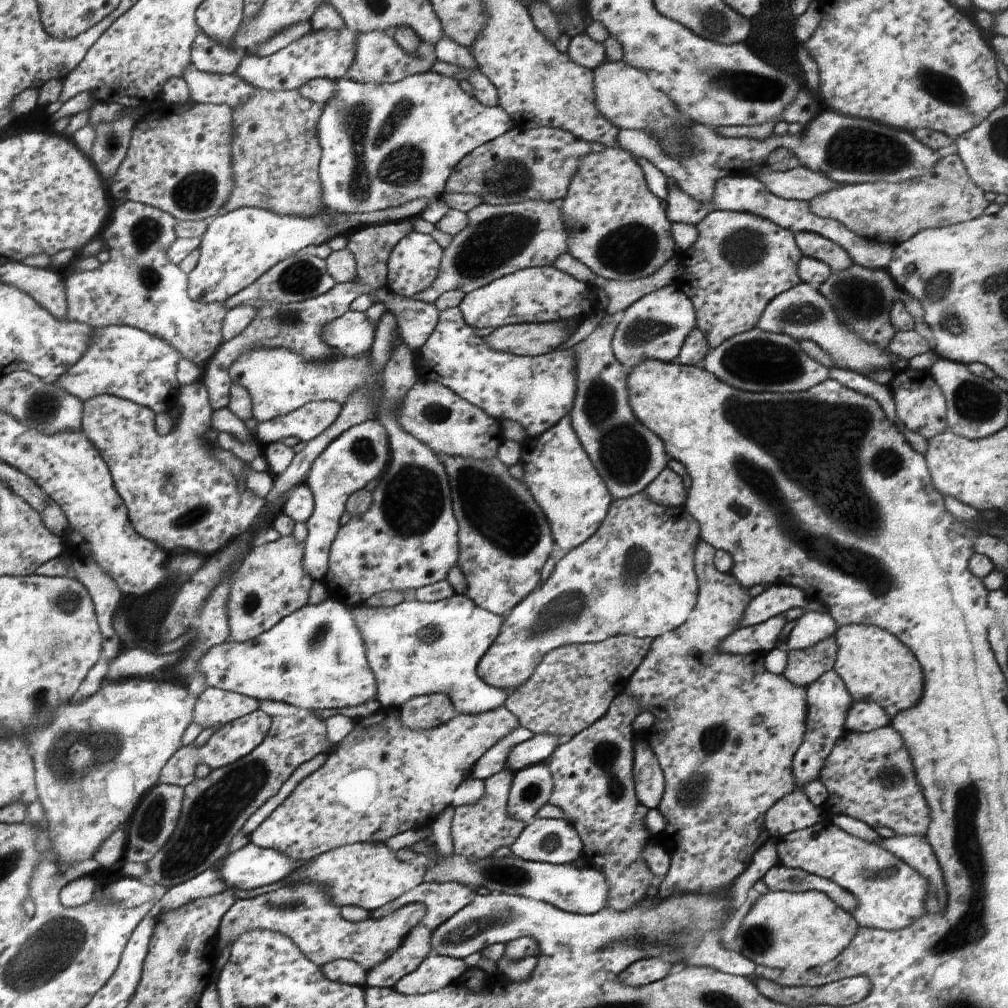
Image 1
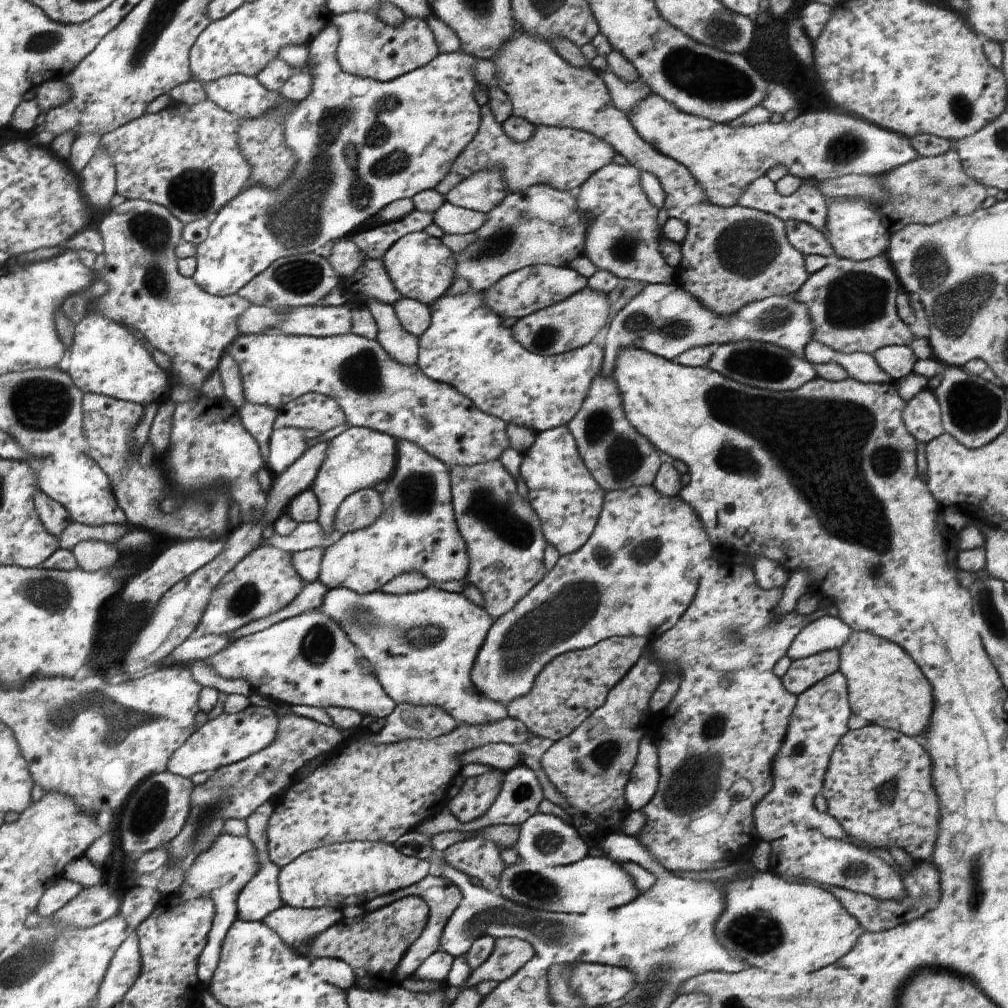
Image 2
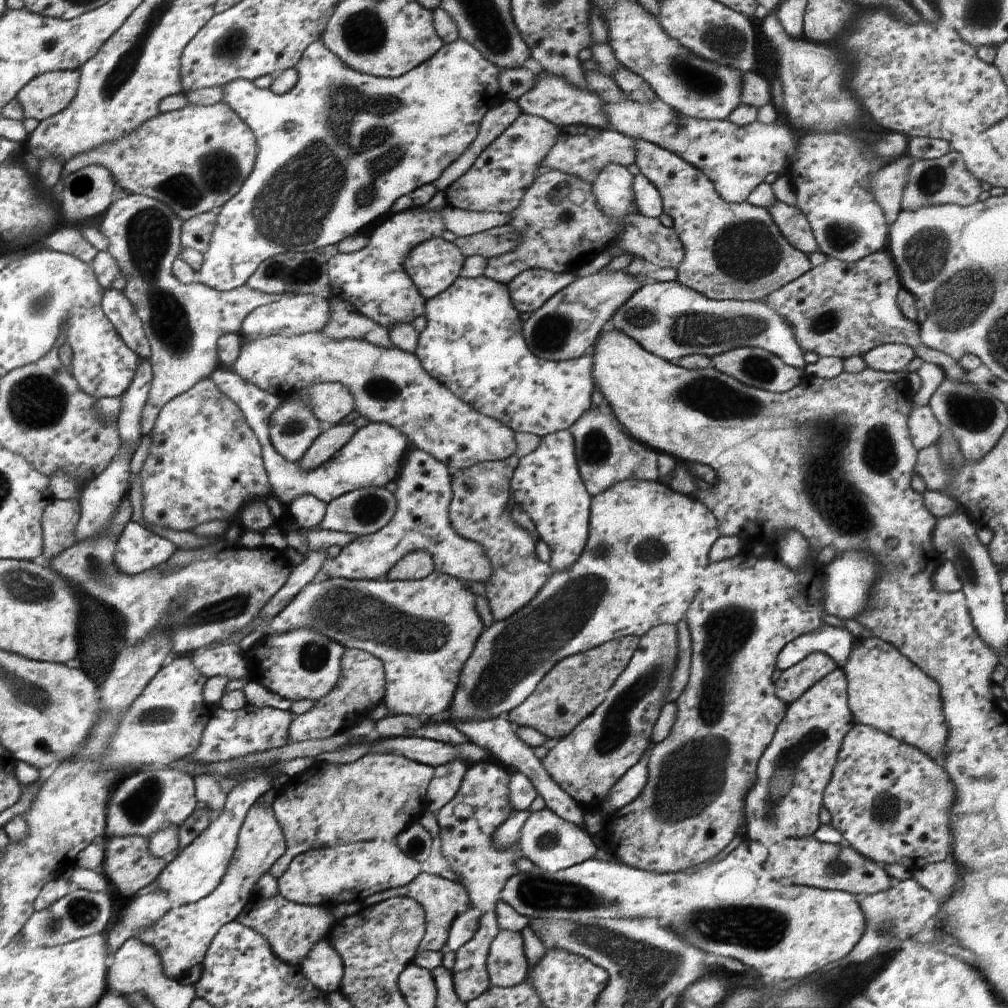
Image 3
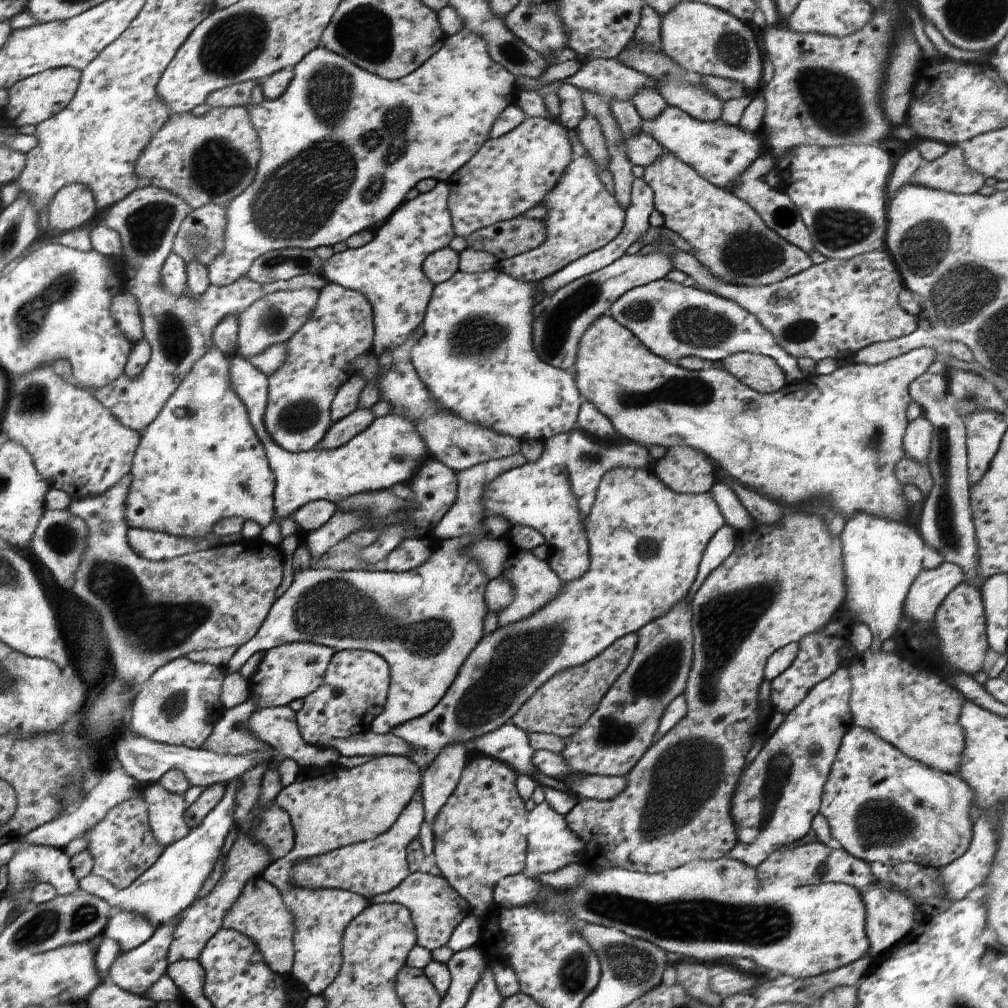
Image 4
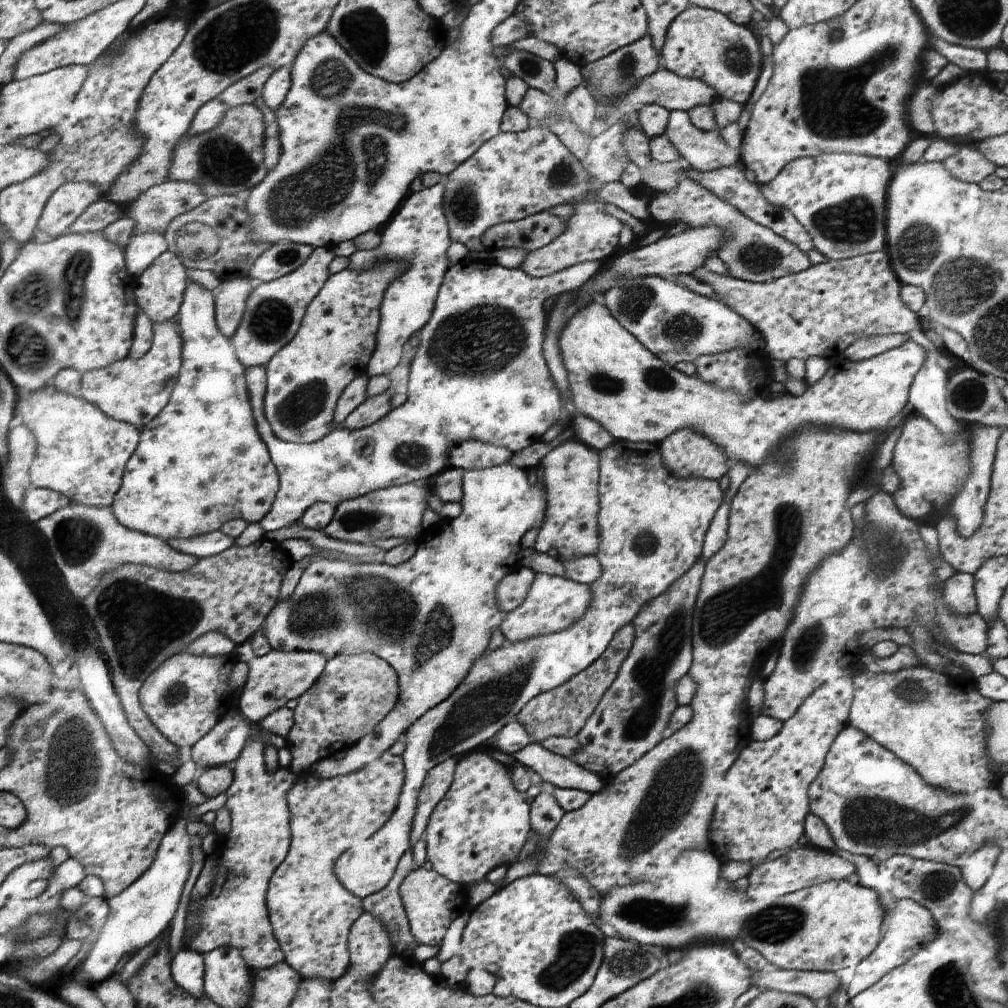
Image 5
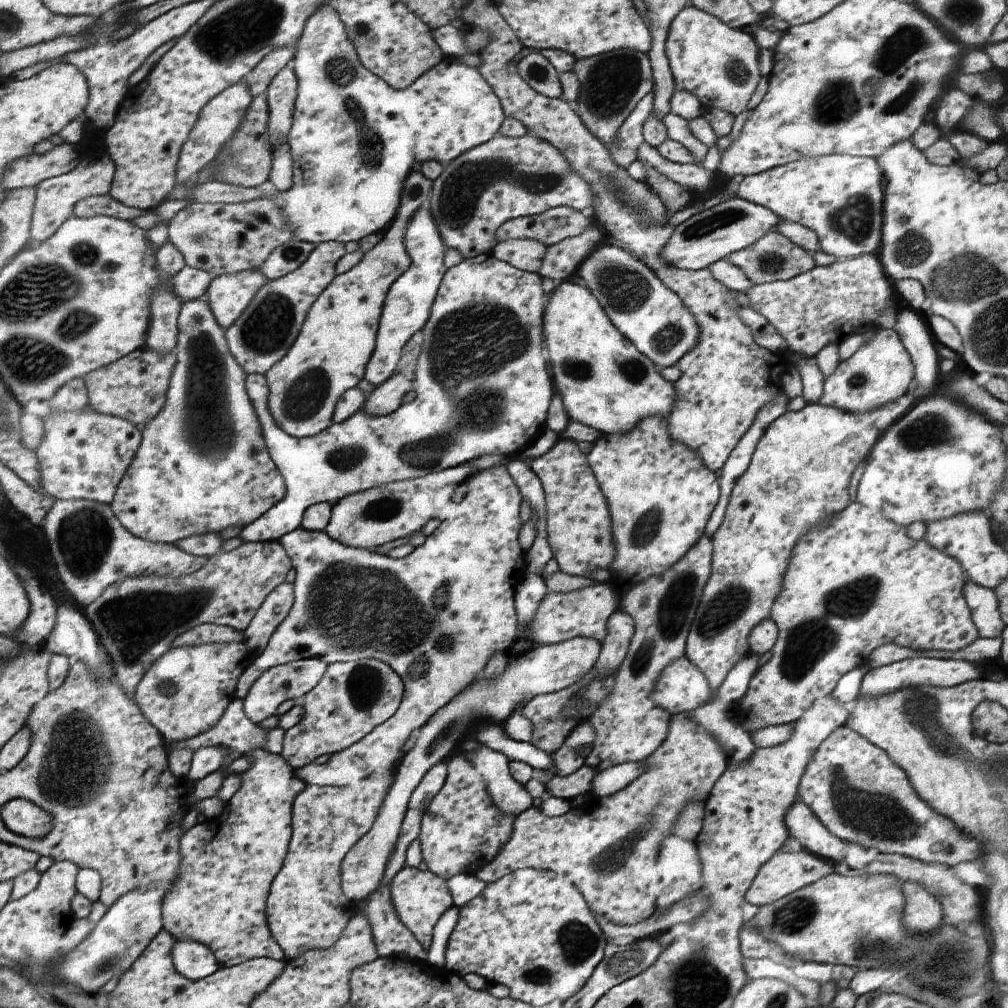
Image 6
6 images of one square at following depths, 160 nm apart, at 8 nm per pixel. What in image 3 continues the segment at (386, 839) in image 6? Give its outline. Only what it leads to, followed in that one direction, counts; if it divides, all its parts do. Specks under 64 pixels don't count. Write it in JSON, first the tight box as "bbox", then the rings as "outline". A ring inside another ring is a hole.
{"bbox":[278,479,721,909],"outline":[[[624,479],[592,497],[590,534],[580,558],[562,572],[553,572],[536,596],[507,619],[485,627],[472,654],[462,667],[447,715],[421,718],[388,715],[376,721],[374,734],[380,738],[410,737],[424,722],[485,721],[505,716],[536,690],[537,684],[563,658],[589,651],[623,636],[641,637],[652,627],[678,624],[685,616],[702,573],[709,565],[709,552],[721,536],[716,517],[691,495],[672,490],[658,481]],[[394,839],[391,841],[364,841],[336,847],[321,847],[313,849],[292,860],[287,873],[278,879],[278,893],[290,902],[302,905],[314,905],[332,909],[338,904],[358,902],[363,904],[368,896],[408,885],[421,874],[421,863],[405,856],[399,849]]]}

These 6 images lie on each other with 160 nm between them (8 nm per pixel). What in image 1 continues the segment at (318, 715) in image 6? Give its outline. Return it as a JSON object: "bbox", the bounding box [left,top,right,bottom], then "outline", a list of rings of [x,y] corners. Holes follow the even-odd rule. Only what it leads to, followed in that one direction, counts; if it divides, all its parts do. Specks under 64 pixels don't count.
{"bbox":[145,700,334,888],"outline":[[[259,700],[258,710],[271,718],[264,740],[240,760],[211,770],[202,779],[195,777],[183,788],[178,824],[168,842],[146,863],[145,880],[149,884],[172,888],[214,867],[228,854],[232,837],[271,796],[282,790],[283,784],[301,764],[320,753],[328,754],[334,748],[327,737],[324,720],[313,710],[280,700]]]}

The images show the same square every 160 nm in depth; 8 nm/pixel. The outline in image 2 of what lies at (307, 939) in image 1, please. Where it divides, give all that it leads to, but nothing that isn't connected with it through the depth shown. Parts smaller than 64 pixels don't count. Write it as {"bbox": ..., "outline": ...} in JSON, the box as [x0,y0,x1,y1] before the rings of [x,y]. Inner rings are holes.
{"bbox":[304,895,429,990],"outline":[[[414,895],[396,899],[386,907],[365,912],[353,919],[343,916],[334,926],[308,942],[304,956],[311,959],[328,957],[343,960],[353,968],[356,982],[366,984],[374,990],[399,986],[394,972],[411,944],[426,928],[428,917],[429,906],[424,899]]]}

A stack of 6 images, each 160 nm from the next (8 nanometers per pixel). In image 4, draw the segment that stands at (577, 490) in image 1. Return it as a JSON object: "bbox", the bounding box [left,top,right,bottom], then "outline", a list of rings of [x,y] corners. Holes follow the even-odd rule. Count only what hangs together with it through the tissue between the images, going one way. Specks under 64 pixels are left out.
{"bbox":[483,433,590,582],"outline":[[[569,433],[544,441],[544,452],[535,463],[524,463],[495,478],[483,490],[483,516],[502,516],[510,527],[531,526],[544,536],[550,549],[551,569],[565,582],[579,579],[590,566],[589,542],[580,518],[576,497],[571,491],[563,456]]]}

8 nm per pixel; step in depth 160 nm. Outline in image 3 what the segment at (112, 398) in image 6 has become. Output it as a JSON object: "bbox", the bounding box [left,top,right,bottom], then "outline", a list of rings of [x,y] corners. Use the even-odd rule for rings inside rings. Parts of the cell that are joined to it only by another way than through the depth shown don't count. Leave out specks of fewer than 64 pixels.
{"bbox":[100,193,288,436],"outline":[[[129,193],[128,196],[124,196],[124,198],[120,198],[116,200],[115,203],[112,203],[111,206],[104,214],[104,219],[100,224],[100,230],[104,233],[104,236],[108,238],[109,245],[107,251],[114,257],[116,260],[120,275],[126,276],[126,285],[123,293],[126,295],[126,298],[135,306],[135,310],[137,315],[142,319],[145,329],[145,335],[149,340],[151,346],[151,355],[149,356],[149,361],[151,364],[151,369],[153,372],[153,377],[151,380],[150,390],[148,391],[148,400],[145,404],[145,407],[142,408],[141,412],[141,421],[140,421],[140,432],[141,436],[149,435],[150,431],[153,429],[156,417],[159,415],[162,407],[170,402],[173,398],[176,398],[178,395],[182,395],[183,392],[190,390],[195,386],[199,380],[202,378],[209,377],[211,374],[214,374],[214,370],[216,367],[220,366],[219,357],[218,357],[218,346],[219,340],[222,336],[228,333],[240,333],[242,328],[243,320],[247,318],[248,315],[251,314],[252,311],[255,311],[258,307],[263,307],[264,305],[275,303],[277,300],[280,300],[284,295],[288,294],[266,294],[257,290],[252,290],[248,285],[244,284],[242,287],[236,287],[229,291],[219,291],[216,289],[211,289],[208,285],[202,283],[190,283],[189,285],[185,285],[180,282],[174,275],[174,262],[176,258],[179,257],[179,252],[182,250],[181,246],[181,226],[183,225],[183,220],[175,213],[173,209],[171,209],[167,204],[164,204],[163,201],[159,201],[158,199],[139,195],[136,193]]]}

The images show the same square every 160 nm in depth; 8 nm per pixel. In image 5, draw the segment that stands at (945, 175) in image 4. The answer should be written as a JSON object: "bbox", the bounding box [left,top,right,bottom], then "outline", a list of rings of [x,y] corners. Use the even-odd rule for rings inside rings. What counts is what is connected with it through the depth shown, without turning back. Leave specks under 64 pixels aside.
{"bbox":[942,143,997,184],"outline":[[[959,143],[958,146],[958,152],[942,163],[954,178],[978,184],[997,168],[976,148],[976,144]]]}

